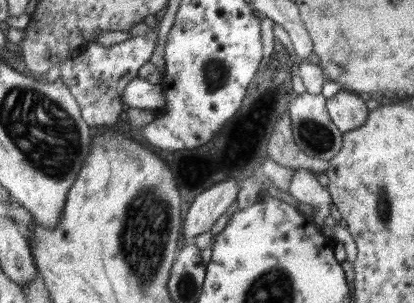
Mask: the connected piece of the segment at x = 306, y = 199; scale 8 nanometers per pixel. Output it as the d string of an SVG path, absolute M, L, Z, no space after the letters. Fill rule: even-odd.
M304 168L294 169L294 175L290 181L288 194L298 203L308 204L318 209L316 223L320 224L322 218L330 215L330 207L333 201L330 192L325 186L318 183L316 176Z

